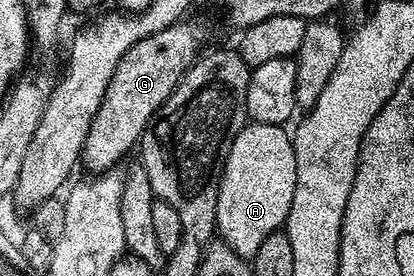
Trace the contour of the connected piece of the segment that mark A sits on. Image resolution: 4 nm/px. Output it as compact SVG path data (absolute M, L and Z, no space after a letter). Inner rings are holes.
M245 123L234 139L220 176L218 207L216 208L216 233L239 257L251 259L258 247L272 232L287 222L296 186L296 160L289 130L283 125Z

